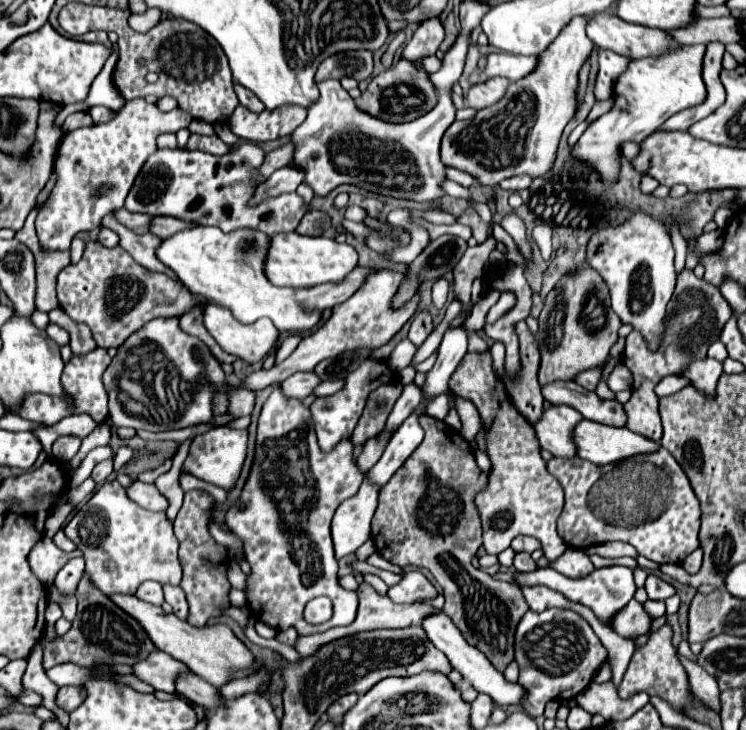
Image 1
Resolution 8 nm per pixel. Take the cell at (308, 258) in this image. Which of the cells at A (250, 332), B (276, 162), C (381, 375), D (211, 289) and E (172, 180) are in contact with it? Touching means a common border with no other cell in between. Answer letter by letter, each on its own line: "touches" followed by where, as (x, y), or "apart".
A: apart
B: apart
C: apart
D: touches (297, 287)
E: touches (282, 232)

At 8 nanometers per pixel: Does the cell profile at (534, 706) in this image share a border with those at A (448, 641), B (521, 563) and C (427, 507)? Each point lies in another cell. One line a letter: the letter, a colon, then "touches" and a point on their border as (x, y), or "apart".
A: touches (524, 691)
B: apart
C: touches (514, 634)

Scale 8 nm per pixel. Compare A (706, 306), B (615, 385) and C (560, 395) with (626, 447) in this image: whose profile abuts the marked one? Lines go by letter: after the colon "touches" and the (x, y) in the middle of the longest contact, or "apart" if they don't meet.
A: touches (641, 434)
B: apart
C: touches (603, 423)

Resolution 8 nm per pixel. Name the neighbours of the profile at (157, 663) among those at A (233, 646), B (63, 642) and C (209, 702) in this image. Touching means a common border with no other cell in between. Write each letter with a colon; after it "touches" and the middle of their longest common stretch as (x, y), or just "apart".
A: touches (174, 658)
B: touches (144, 658)
C: touches (175, 677)

